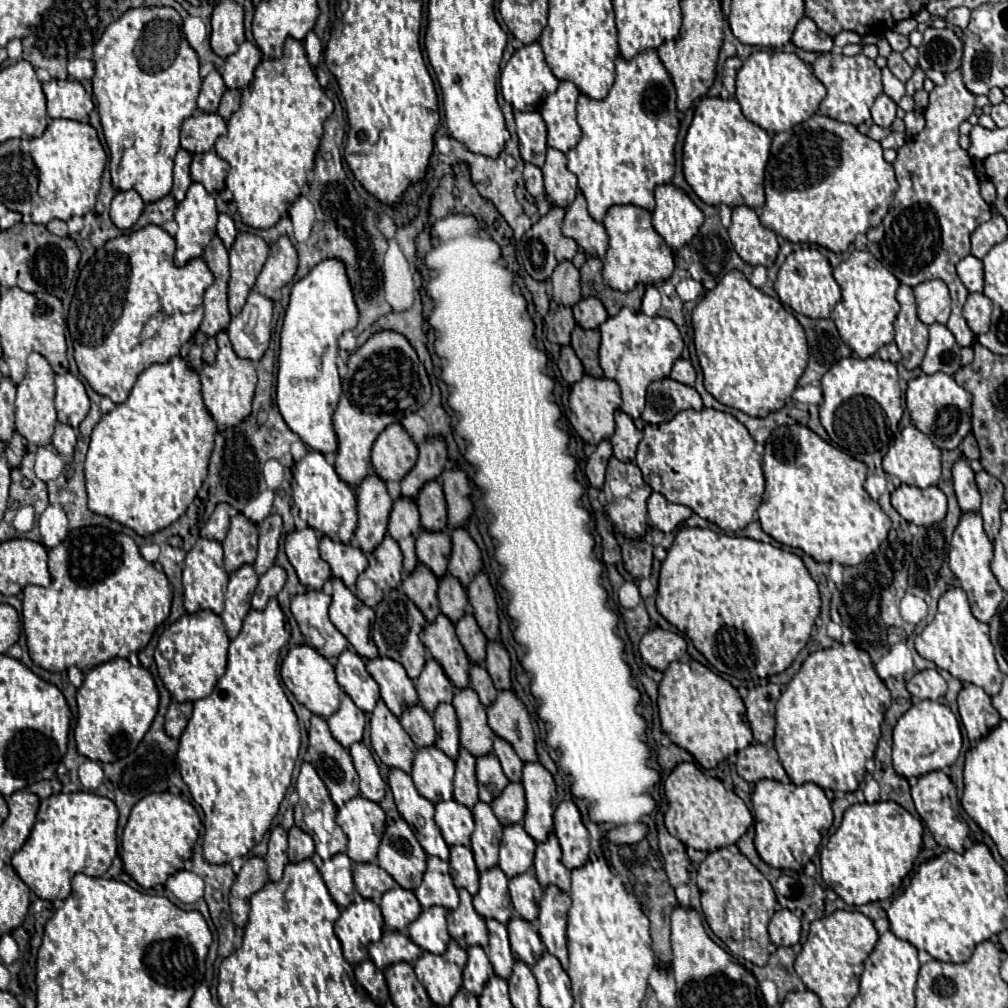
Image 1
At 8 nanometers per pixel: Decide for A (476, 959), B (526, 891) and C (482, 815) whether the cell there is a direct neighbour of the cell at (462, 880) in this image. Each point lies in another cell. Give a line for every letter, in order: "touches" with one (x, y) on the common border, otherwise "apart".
A: apart
B: apart
C: touches (474, 859)

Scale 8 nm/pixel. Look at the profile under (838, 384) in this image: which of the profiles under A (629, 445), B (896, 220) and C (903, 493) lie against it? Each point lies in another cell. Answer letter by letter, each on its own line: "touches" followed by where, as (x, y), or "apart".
A: apart
B: apart
C: apart

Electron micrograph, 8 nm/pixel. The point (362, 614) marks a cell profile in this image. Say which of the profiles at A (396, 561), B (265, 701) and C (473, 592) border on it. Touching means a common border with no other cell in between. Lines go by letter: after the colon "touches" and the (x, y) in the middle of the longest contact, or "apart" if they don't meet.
A: touches (366, 604)
B: apart
C: apart

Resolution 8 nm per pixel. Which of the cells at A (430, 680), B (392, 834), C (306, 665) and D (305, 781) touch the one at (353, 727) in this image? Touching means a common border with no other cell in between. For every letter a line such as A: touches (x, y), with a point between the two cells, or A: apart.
A: apart
B: apart
C: touches (338, 706)
D: apart

